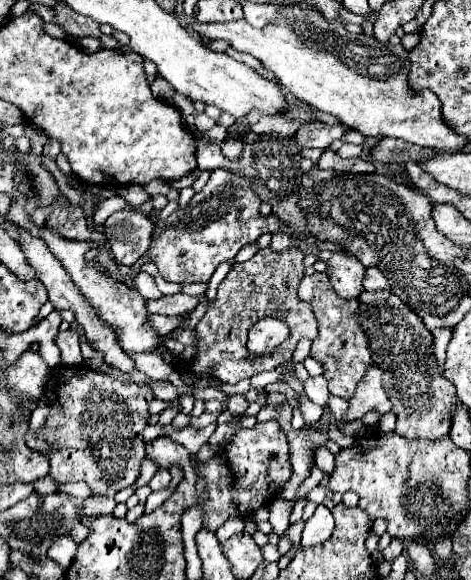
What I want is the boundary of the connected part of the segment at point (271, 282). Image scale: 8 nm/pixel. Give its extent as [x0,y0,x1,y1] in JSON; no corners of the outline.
[189,247,317,385]

